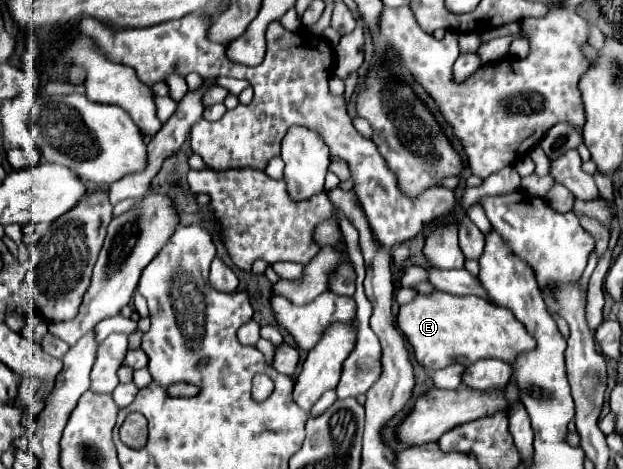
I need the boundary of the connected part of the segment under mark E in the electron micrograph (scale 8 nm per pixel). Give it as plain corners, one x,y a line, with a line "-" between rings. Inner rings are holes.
434,292
430,296
418,294
410,304
400,306
398,328
402,330
402,334
410,342
416,360
426,370
432,370
432,372
440,370
440,368
446,368
450,364
470,366
470,364
474,364
478,360
484,360
484,358
498,358
502,362
514,364
516,358
522,352
528,352
528,350
536,348
536,340
510,314
510,310
506,310
502,306
496,306
496,304
492,304
488,300
482,300
478,296
452,296
452,294
446,294
446,292

